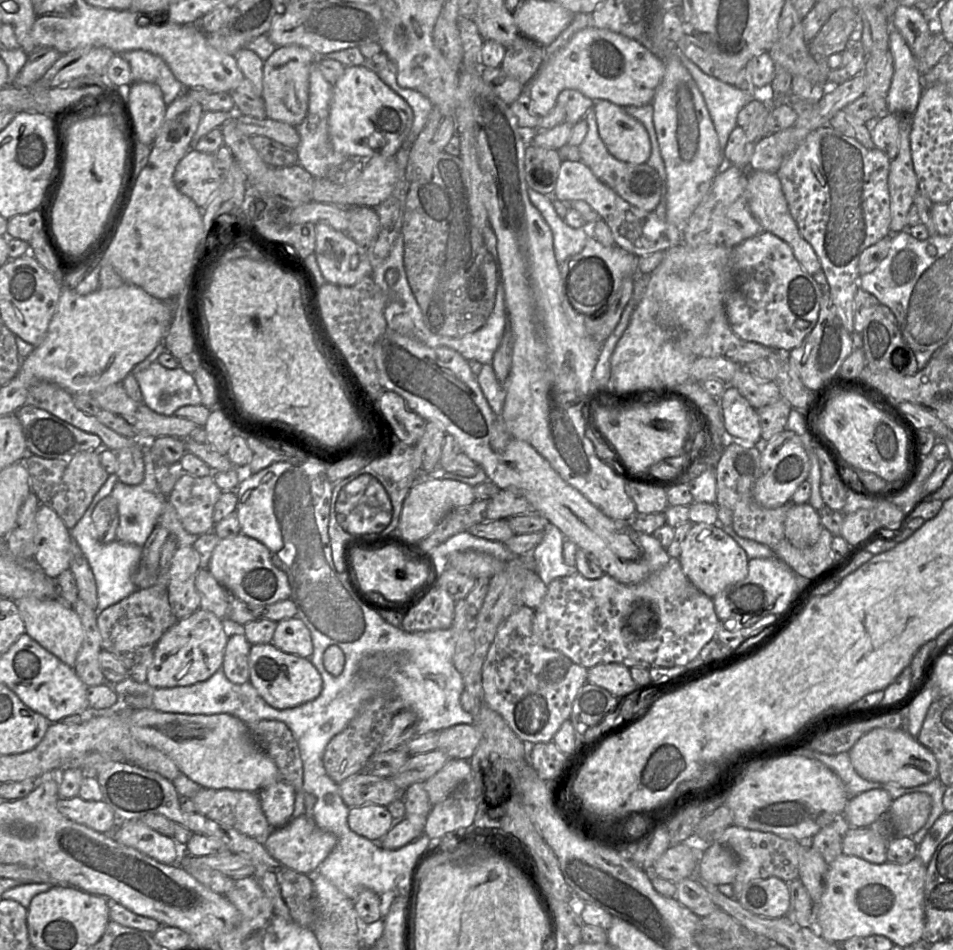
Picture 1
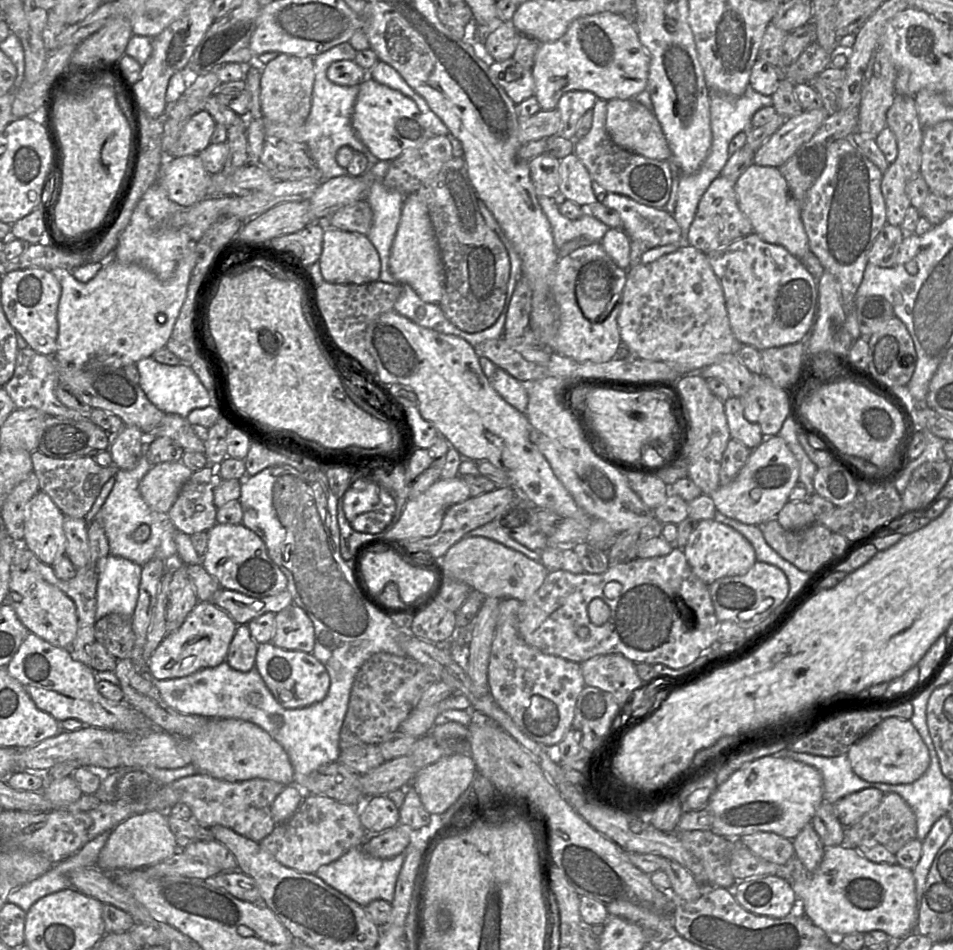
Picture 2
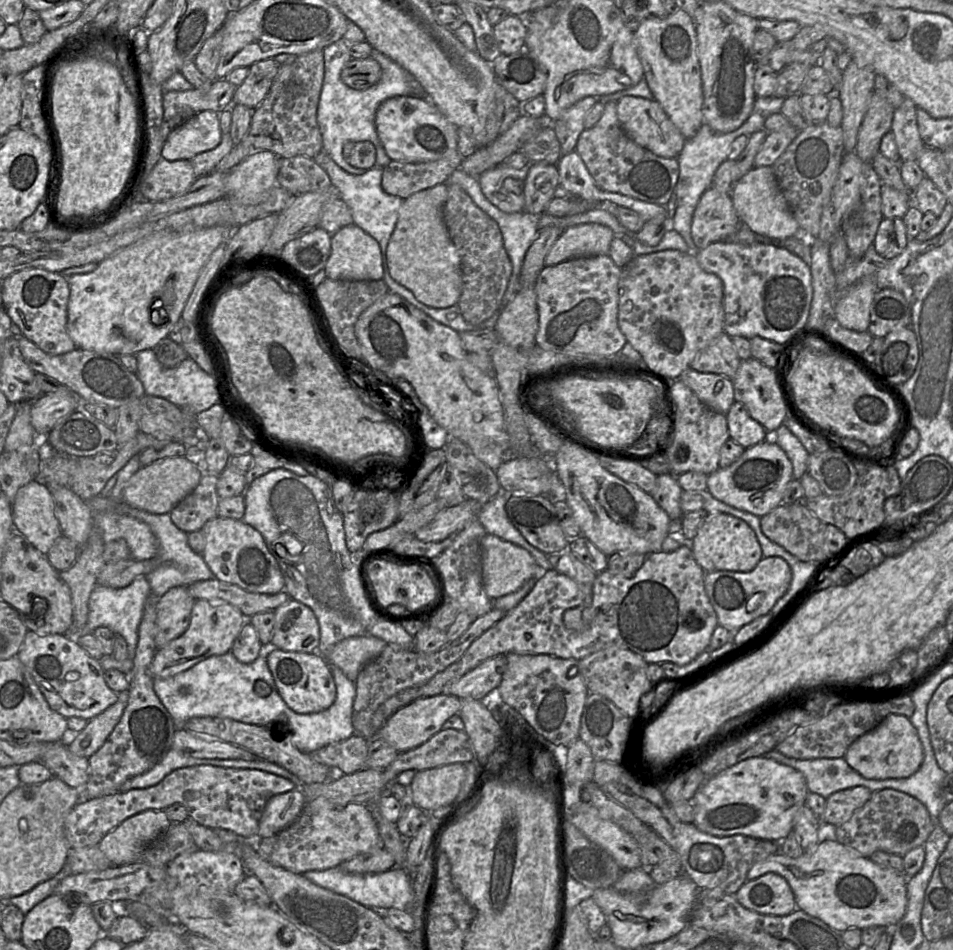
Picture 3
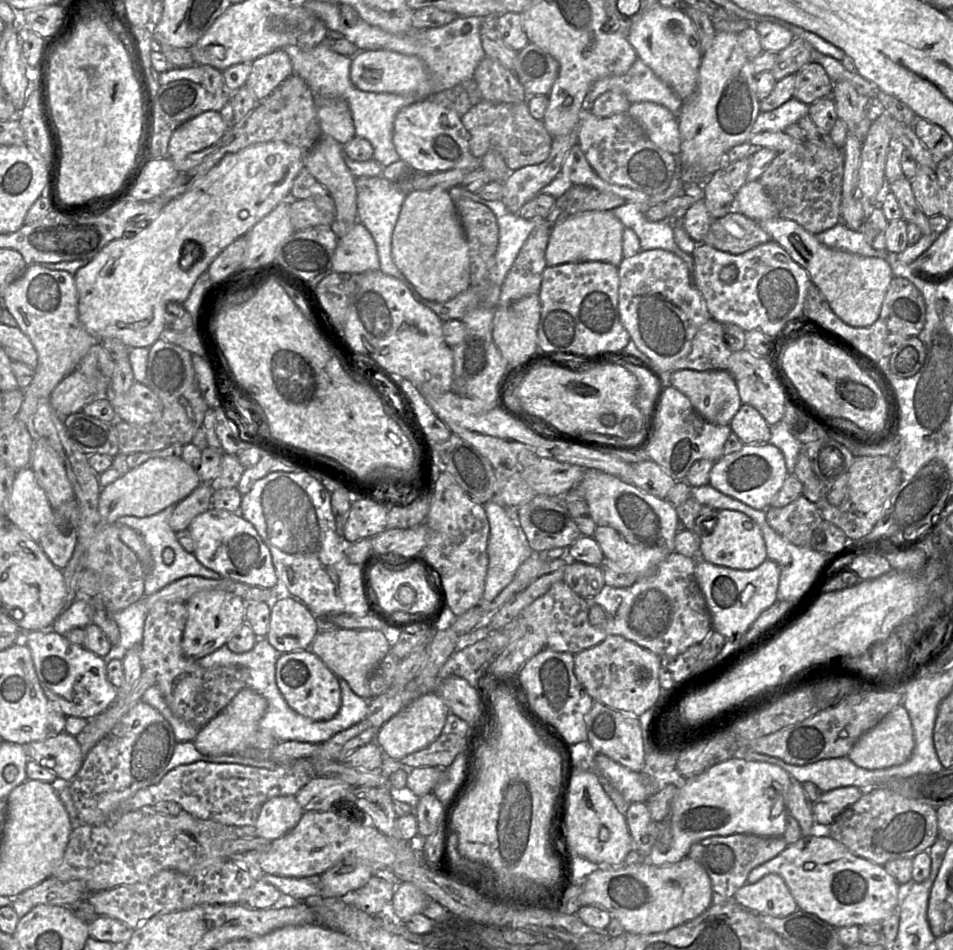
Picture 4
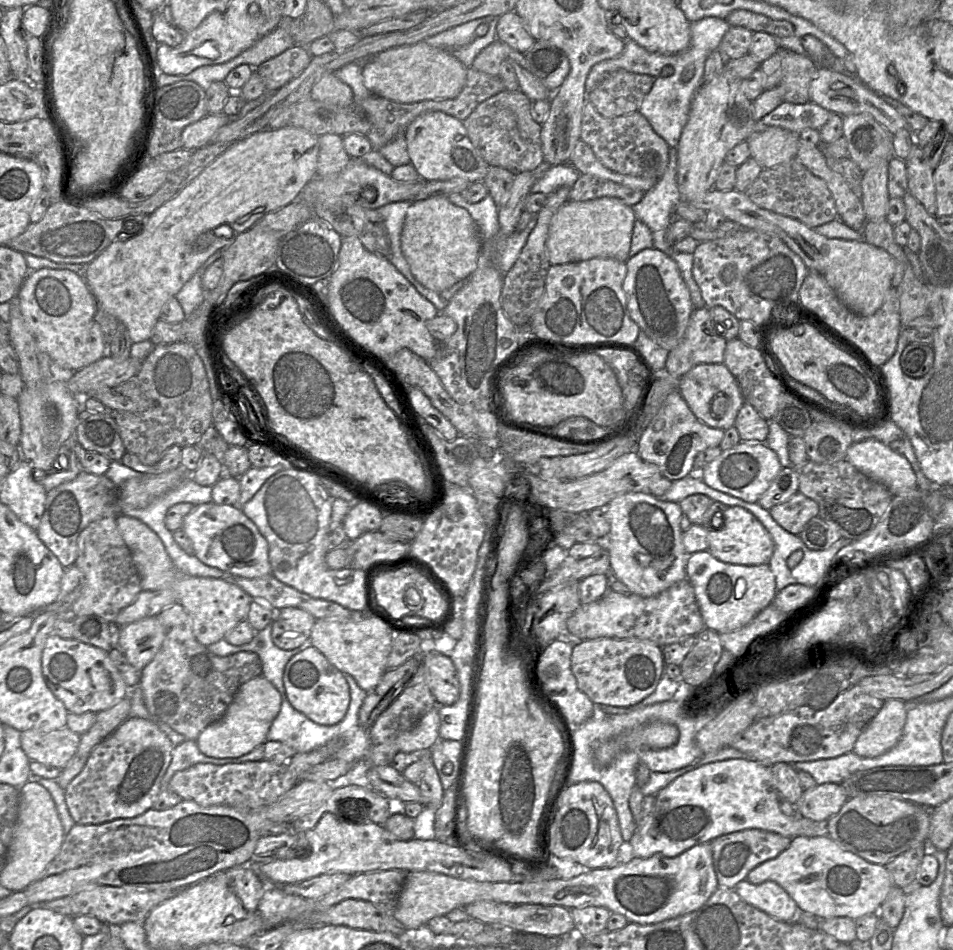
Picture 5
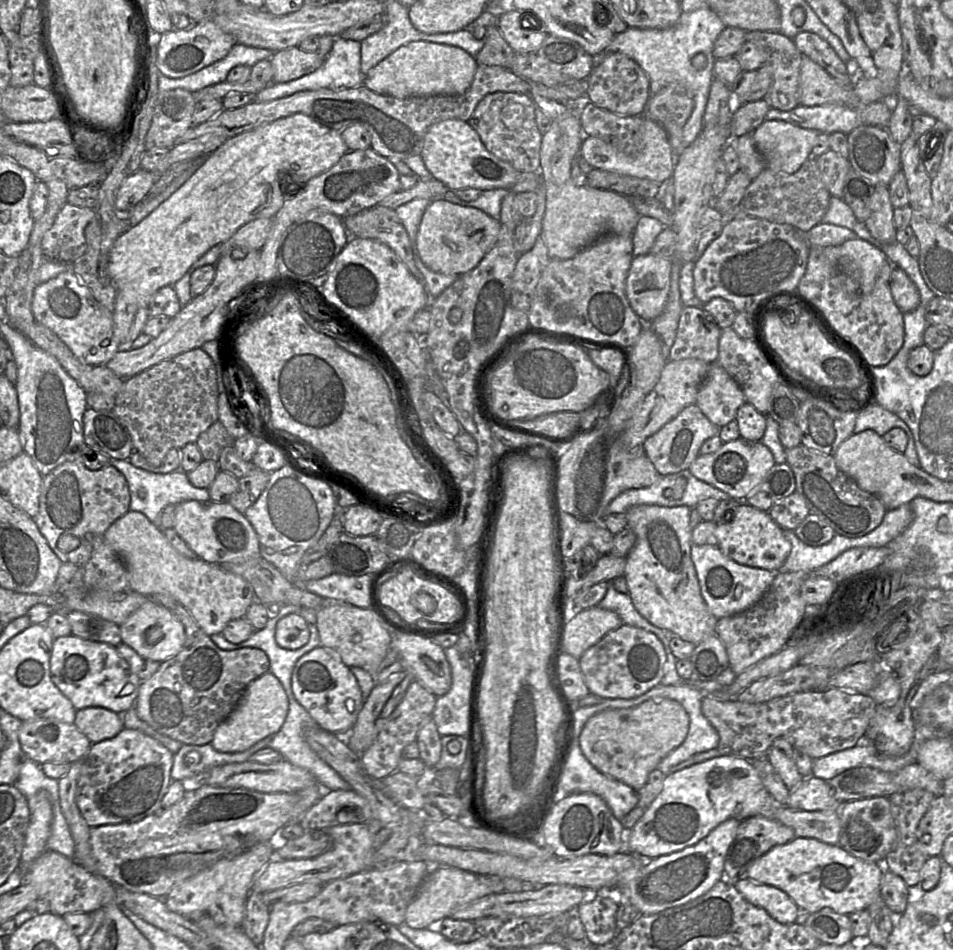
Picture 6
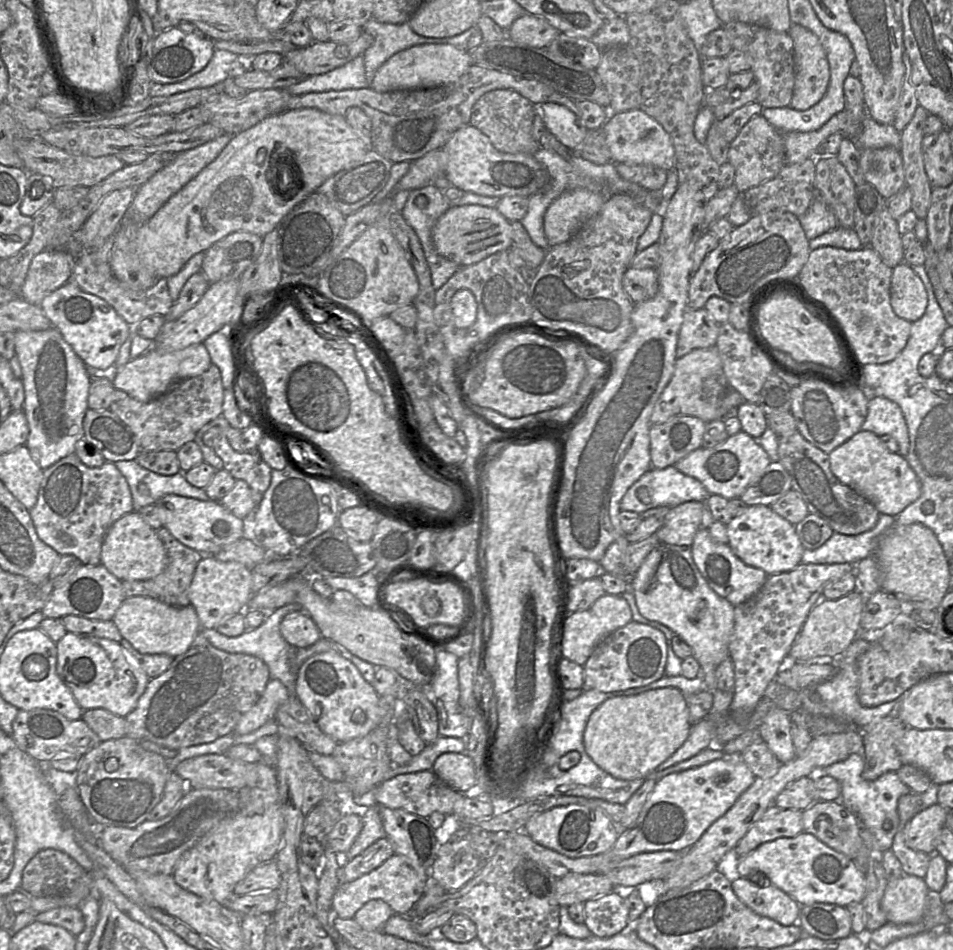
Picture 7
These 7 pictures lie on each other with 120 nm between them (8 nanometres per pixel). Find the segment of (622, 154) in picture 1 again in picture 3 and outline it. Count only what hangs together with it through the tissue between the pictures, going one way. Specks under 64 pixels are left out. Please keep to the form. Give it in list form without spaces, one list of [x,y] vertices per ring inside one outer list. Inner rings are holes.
[[[624,96],[616,102],[616,109],[622,130],[633,142],[659,157],[678,157],[686,139],[656,100]]]

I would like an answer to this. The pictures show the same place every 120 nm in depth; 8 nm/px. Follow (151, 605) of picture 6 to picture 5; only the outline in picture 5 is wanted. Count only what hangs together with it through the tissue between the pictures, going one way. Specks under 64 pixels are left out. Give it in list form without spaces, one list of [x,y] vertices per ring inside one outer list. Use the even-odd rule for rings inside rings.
[[[156,616],[125,625],[120,629],[118,648],[128,662],[142,671],[161,648],[165,630]]]

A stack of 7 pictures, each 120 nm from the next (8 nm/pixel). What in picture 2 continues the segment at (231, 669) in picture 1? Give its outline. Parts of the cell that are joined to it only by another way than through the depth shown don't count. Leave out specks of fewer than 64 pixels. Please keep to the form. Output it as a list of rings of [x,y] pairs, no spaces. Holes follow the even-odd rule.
[[[238,625],[228,649],[227,663],[237,671],[250,671],[255,667],[258,645],[248,625]]]

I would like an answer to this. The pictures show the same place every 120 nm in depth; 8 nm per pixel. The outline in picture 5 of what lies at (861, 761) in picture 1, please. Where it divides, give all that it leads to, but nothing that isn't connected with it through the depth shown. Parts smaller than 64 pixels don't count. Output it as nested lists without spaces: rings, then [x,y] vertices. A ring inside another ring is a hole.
[[[898,699],[886,700],[877,715],[862,730],[852,751],[866,758],[884,754],[900,740],[906,716],[906,702]]]

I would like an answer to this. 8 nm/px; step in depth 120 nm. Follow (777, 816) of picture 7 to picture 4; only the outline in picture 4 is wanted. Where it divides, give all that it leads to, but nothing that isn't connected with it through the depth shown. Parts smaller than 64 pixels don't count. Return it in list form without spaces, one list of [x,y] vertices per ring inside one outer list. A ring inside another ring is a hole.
[[[736,833],[728,836],[711,836],[694,843],[688,857],[701,864],[711,880],[714,893],[733,898],[734,893],[747,883],[749,872],[777,856],[787,843],[781,837],[763,837],[753,834]]]

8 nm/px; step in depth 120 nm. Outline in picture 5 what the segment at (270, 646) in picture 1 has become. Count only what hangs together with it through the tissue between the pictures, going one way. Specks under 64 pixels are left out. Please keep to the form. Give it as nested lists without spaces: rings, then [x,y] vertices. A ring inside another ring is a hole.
[[[315,647],[302,650],[288,661],[283,683],[291,705],[313,722],[331,726],[344,718],[350,703],[349,685],[344,674]]]

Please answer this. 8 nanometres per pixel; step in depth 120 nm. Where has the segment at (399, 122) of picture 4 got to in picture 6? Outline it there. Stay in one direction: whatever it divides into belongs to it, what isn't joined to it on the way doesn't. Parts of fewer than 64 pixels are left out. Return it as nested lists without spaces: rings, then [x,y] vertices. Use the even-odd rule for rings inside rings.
[[[459,119],[433,124],[424,136],[420,156],[432,176],[450,190],[475,188],[487,191],[504,188],[510,191],[522,175],[511,164],[489,152],[478,133],[468,122]]]

